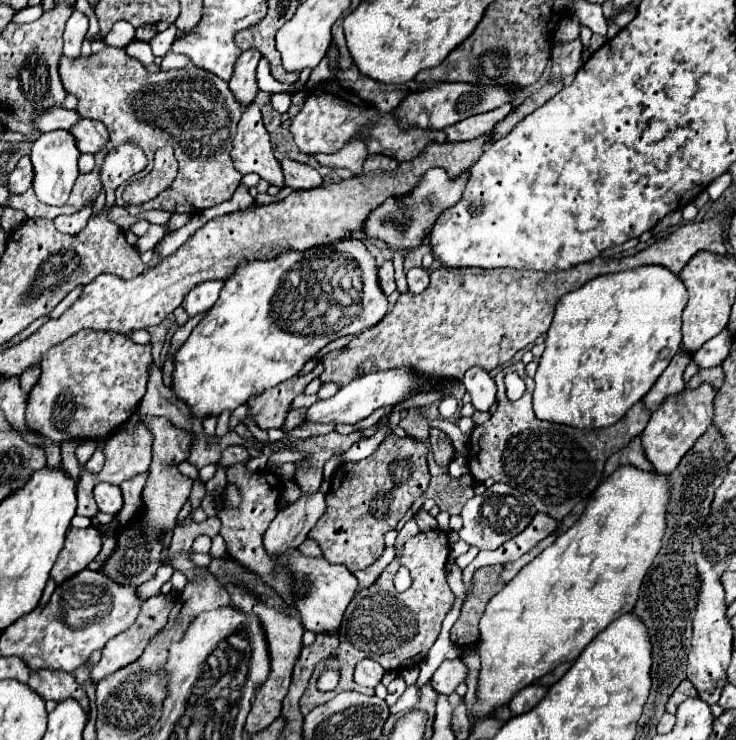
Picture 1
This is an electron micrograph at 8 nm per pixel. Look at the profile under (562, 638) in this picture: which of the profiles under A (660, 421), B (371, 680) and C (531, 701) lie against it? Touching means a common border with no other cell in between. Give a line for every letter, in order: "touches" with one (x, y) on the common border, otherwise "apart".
A: touches (660, 472)
B: apart
C: touches (520, 690)

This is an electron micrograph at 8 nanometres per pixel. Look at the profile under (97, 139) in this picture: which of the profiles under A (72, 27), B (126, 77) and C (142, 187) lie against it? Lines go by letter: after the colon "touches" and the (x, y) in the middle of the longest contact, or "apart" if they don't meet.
A: apart
B: touches (105, 128)
C: apart

